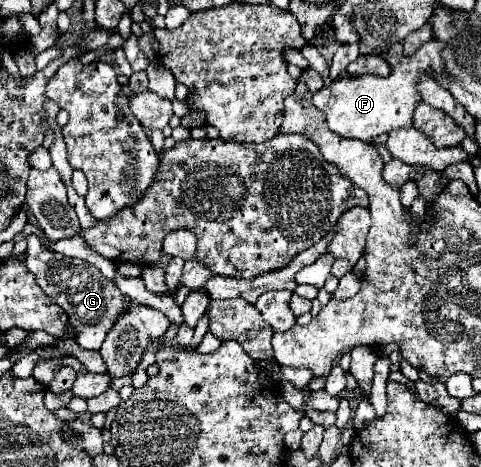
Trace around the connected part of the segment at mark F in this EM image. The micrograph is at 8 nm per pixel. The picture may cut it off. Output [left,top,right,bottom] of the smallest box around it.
[314,40,444,142]

